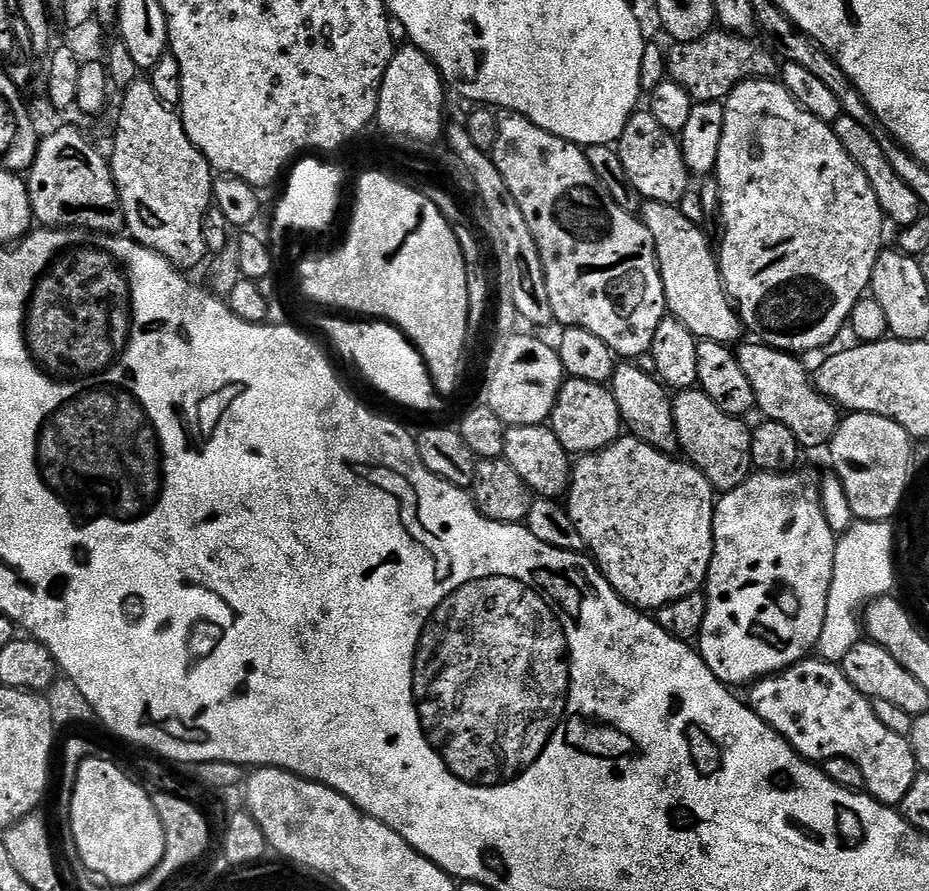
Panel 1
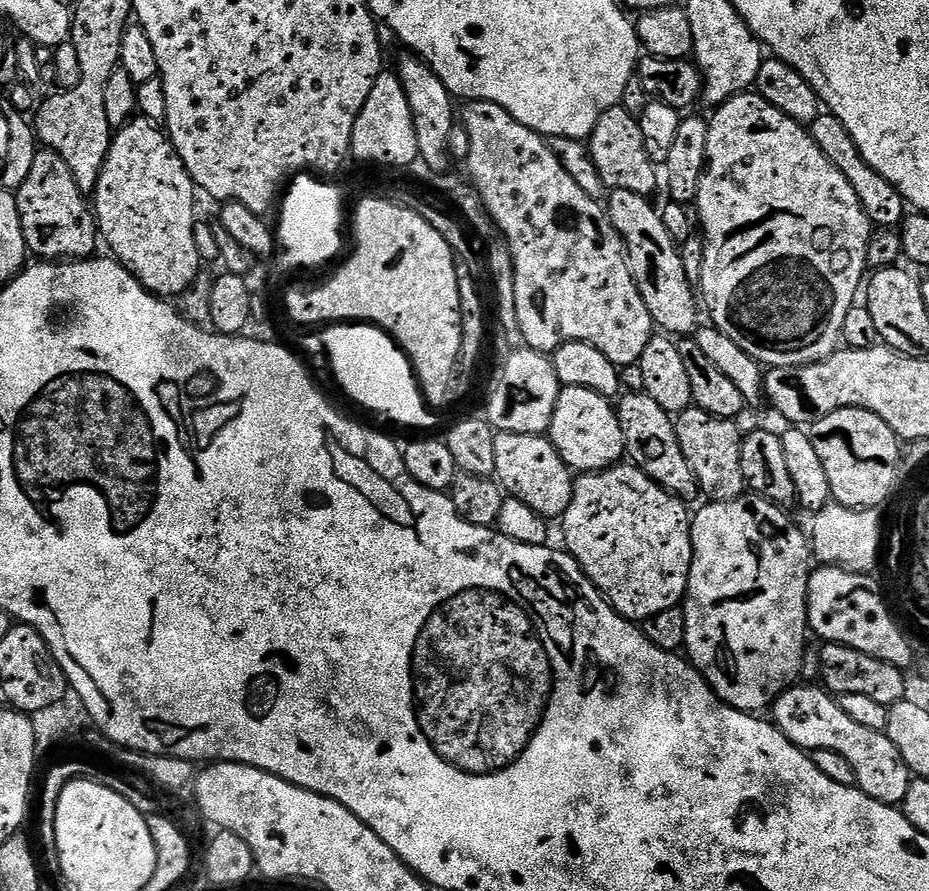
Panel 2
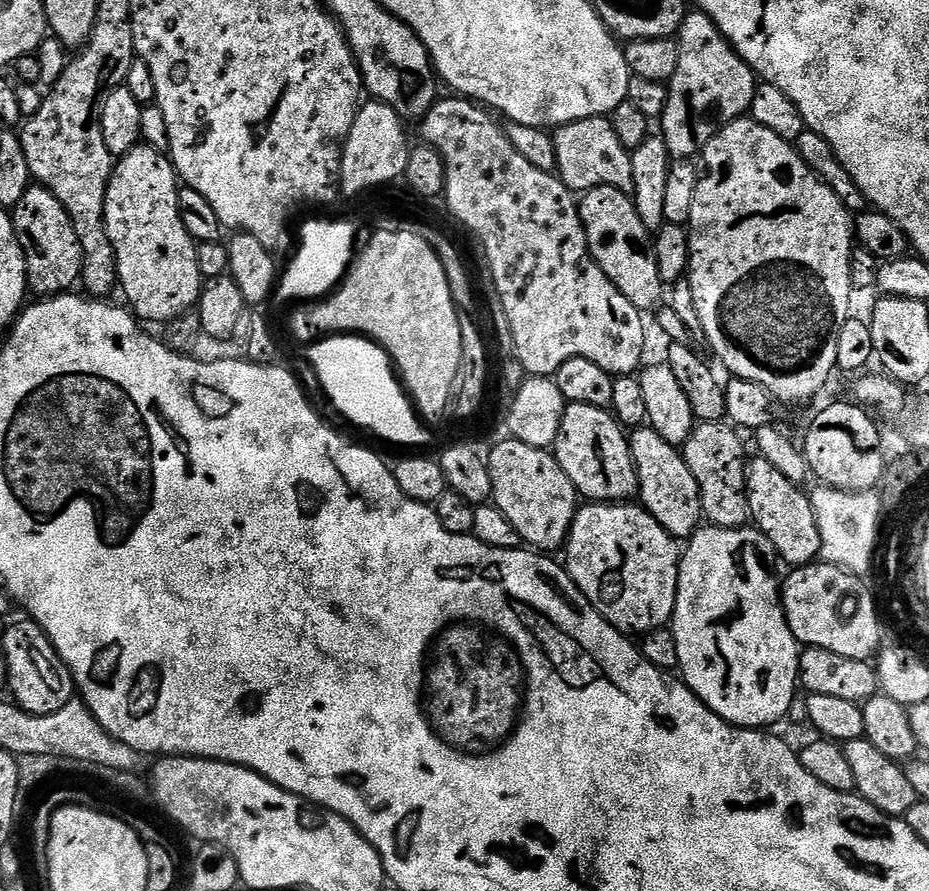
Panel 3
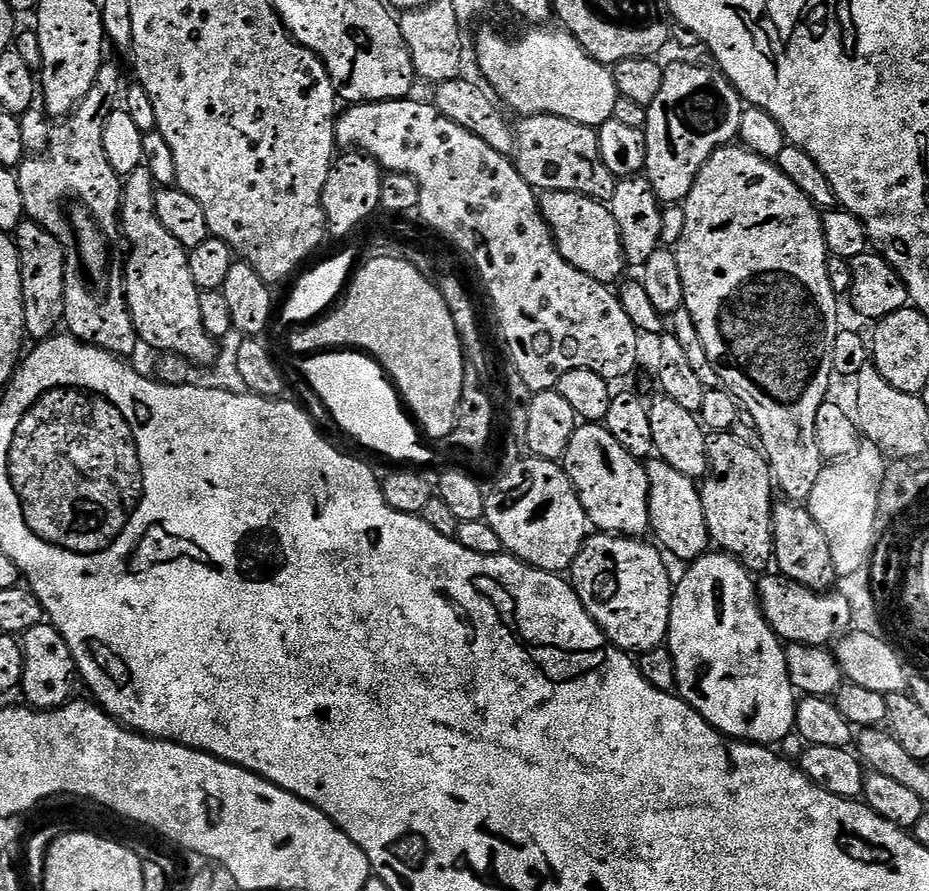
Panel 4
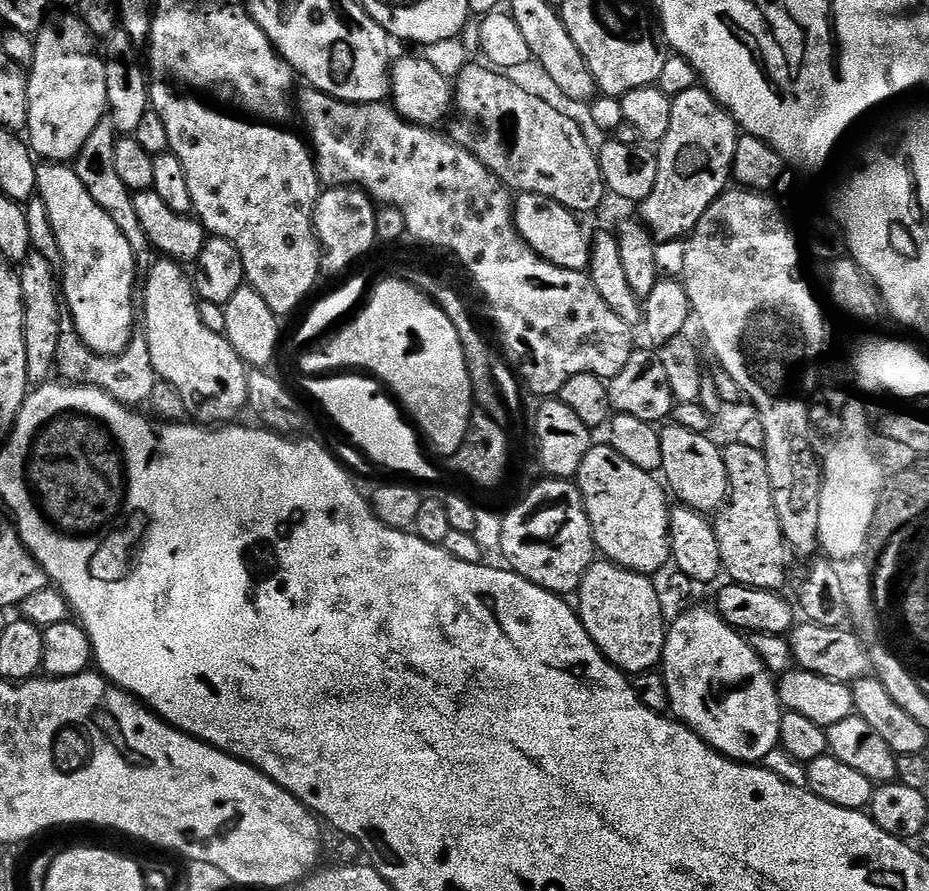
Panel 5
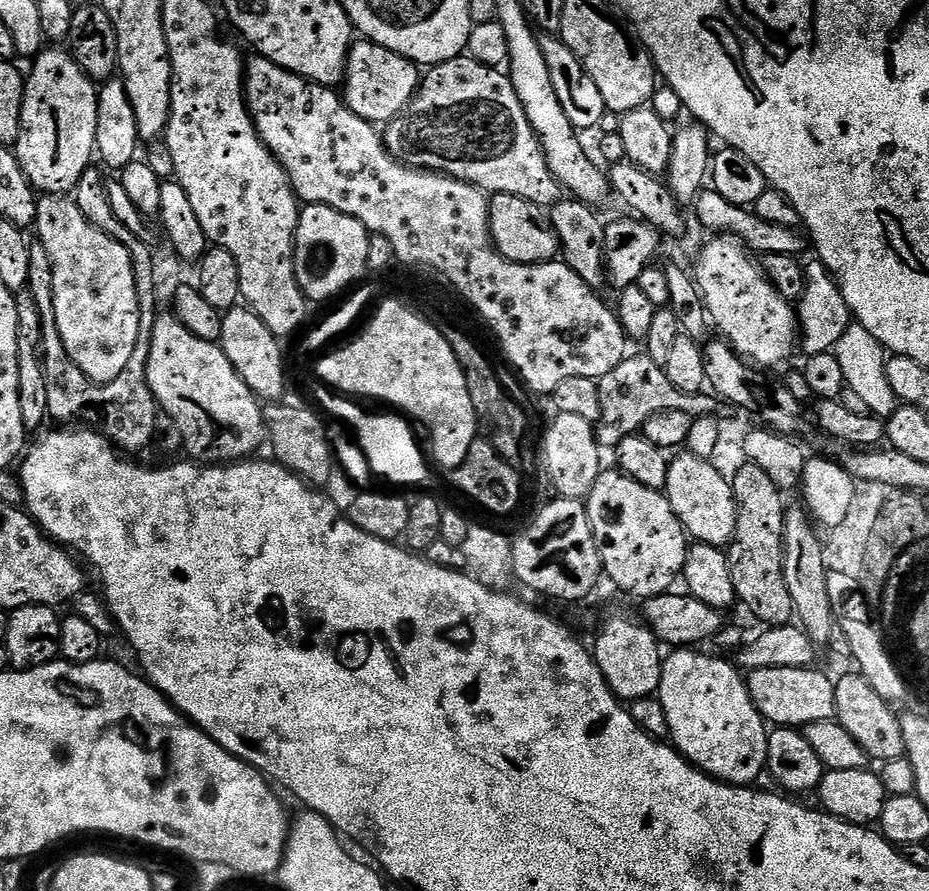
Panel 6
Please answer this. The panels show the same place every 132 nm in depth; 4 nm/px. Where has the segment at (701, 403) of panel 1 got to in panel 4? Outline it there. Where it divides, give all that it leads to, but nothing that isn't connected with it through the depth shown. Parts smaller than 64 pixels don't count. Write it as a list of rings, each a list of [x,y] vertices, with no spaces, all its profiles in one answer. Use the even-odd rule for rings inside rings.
[[[717,432],[708,442],[708,474],[699,485],[708,538],[721,553],[739,560],[749,573],[760,574],[774,560],[772,467],[759,447],[746,446],[730,432]]]

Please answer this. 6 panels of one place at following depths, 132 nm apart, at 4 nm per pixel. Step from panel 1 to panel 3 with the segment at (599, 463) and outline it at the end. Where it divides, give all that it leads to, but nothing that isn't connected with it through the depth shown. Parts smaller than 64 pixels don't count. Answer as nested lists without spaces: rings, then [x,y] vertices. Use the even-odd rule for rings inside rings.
[[[588,502],[583,506],[577,507],[576,516],[572,520],[572,529],[568,532],[566,549],[568,548],[568,564],[566,571],[568,577],[578,586],[580,593],[590,601],[596,613],[606,622],[614,625],[619,632],[625,634],[643,634],[655,628],[665,627],[671,621],[672,611],[676,605],[676,591],[678,590],[678,574],[680,573],[680,557],[682,555],[681,545],[677,537],[671,536],[653,518],[648,511],[636,502]]]

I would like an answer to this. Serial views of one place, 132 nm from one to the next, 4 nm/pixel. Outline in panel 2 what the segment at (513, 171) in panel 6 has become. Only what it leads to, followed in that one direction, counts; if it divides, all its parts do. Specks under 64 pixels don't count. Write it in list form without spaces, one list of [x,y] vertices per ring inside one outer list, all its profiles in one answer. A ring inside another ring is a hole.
[[[624,107],[607,108],[598,118],[586,144],[598,174],[609,189],[621,188],[648,198],[656,188],[656,168],[640,133],[640,121]]]

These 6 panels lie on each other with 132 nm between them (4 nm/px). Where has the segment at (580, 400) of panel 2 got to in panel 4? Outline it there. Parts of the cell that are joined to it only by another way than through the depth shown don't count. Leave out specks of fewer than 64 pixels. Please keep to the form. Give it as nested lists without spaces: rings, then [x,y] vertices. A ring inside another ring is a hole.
[[[584,422],[576,427],[570,438],[570,446],[566,446],[562,467],[586,510],[589,525],[597,533],[640,538],[649,531],[650,486],[647,467],[626,454],[603,423]]]

